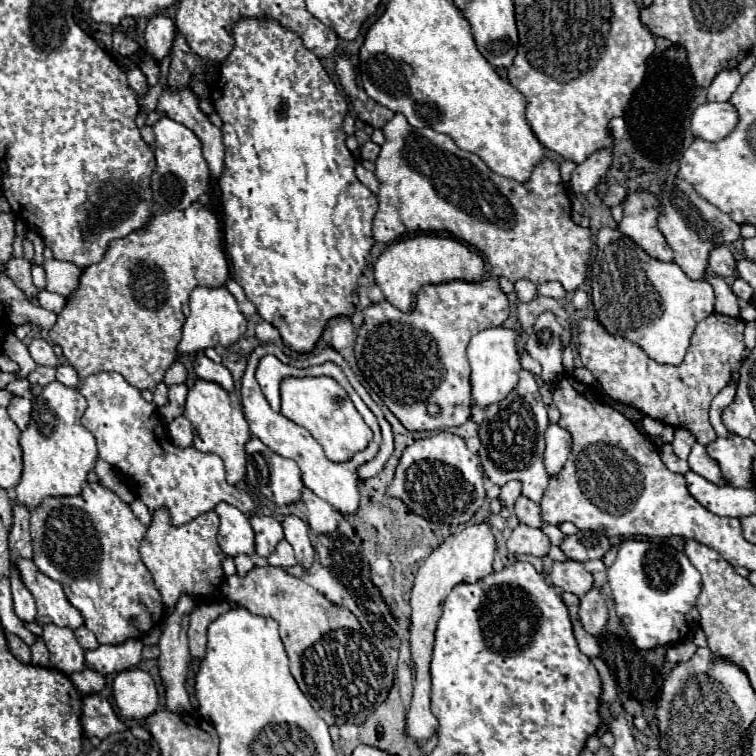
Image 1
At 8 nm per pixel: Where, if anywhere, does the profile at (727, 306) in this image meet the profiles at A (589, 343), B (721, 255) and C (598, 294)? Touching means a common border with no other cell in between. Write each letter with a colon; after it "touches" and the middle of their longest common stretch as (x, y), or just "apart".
A: touches (726, 315)
B: touches (717, 275)
C: touches (713, 292)

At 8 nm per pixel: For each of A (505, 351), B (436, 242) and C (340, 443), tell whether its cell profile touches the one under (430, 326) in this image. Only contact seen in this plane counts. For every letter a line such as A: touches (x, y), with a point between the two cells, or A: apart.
A: touches (468, 359)
B: touches (431, 284)
C: apart

